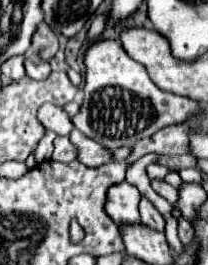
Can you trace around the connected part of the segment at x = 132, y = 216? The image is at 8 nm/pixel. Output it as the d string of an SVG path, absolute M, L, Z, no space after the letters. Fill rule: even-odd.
M121 181L109 187L105 209L111 219L115 219L115 223L139 223L139 199L141 193L137 191L137 187L127 181Z

